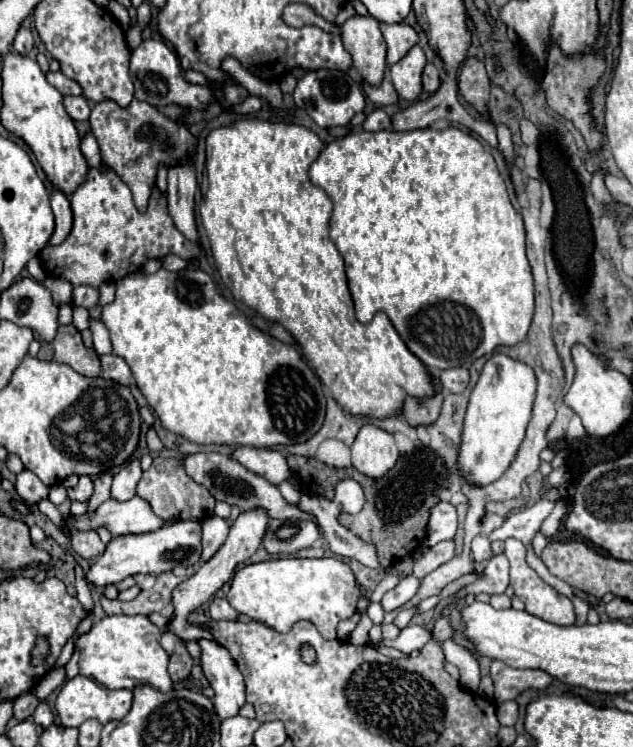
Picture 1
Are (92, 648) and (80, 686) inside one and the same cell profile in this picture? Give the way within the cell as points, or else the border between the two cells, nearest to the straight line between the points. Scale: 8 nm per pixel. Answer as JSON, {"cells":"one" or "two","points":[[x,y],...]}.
{"cells":"two","points":[[67,679],[82,674],[93,680],[93,682],[105,686],[105,688],[133,691]]}

